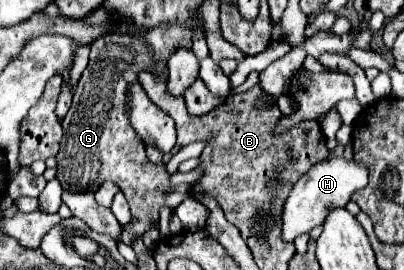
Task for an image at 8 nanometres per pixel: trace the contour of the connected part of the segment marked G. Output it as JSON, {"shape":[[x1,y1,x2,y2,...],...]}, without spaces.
{"shape":[[159,24,147,36,149,44,135,40,133,36,103,36,91,46,89,64,77,82,73,92,73,104,63,120,63,140,57,154,57,178,63,190,71,192,93,192,91,184,103,184,105,180,121,186,131,214,137,218,131,222,121,236,121,242,133,246,133,242,151,228,151,220,159,218,159,208,175,208,181,200,189,196,189,186,179,184,171,188,165,164,149,162,145,154,145,144,139,140,137,132,131,128,125,110,125,92,129,84,137,82,141,70,151,70,151,56,171,58,171,52,183,44,191,48,191,32,185,24]]}

